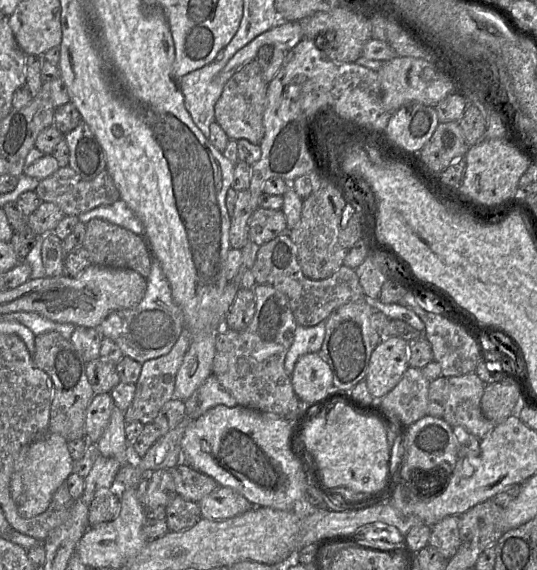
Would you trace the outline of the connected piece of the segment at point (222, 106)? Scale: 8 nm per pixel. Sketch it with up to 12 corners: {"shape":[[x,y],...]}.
{"shape":[[257,60],[225,83],[215,122],[259,145],[267,88]]}

